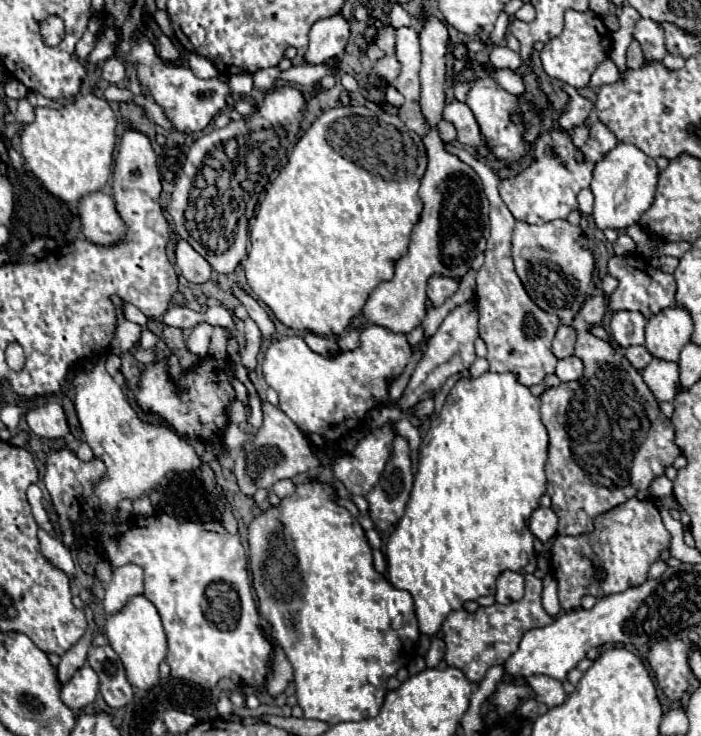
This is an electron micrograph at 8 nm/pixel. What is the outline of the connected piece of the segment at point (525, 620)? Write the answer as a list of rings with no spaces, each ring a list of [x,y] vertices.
[[[527,573],[525,575],[525,595],[517,603],[509,605],[491,605],[491,607],[479,607],[475,613],[467,613],[465,609],[453,611],[443,621],[443,633],[445,633],[445,661],[447,665],[453,665],[465,673],[469,681],[481,681],[485,677],[487,667],[505,663],[519,647],[521,637],[535,627],[545,627],[553,621],[551,615],[545,613],[541,607],[541,579]]]

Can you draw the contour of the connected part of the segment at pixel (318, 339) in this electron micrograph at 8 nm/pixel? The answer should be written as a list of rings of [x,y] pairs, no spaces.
[[[307,333],[307,335],[305,335],[305,341],[309,343],[309,347],[311,347],[313,351],[317,351],[317,353],[321,353],[321,355],[337,355],[337,353],[339,353],[339,347],[337,347],[335,339]]]

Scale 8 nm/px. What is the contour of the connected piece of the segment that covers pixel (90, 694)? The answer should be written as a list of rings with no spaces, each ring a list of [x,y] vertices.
[[[83,665],[81,669],[75,671],[71,681],[61,687],[61,701],[73,709],[85,709],[95,701],[95,695],[99,691],[99,679],[95,671],[89,665]]]

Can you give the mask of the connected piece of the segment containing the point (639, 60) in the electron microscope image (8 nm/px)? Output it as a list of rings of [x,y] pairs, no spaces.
[[[633,40],[626,52],[626,65],[632,69],[638,69],[644,64],[644,56],[641,45],[637,40]]]

